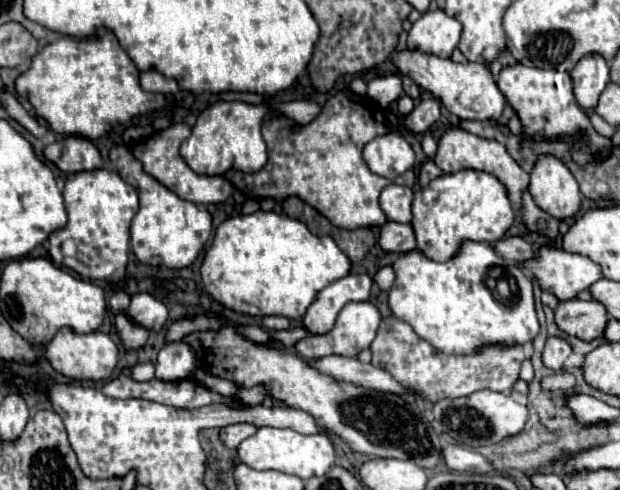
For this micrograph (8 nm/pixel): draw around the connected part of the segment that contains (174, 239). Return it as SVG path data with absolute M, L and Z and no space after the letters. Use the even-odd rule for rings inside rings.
M113 146L109 152L113 168L125 178L125 182L137 186L139 194L139 212L131 222L131 248L139 262L149 266L169 266L169 268L187 268L203 250L205 242L211 236L213 224L211 214L199 208L193 202L181 200L167 186L157 182L153 176L145 174L141 162L125 146Z

